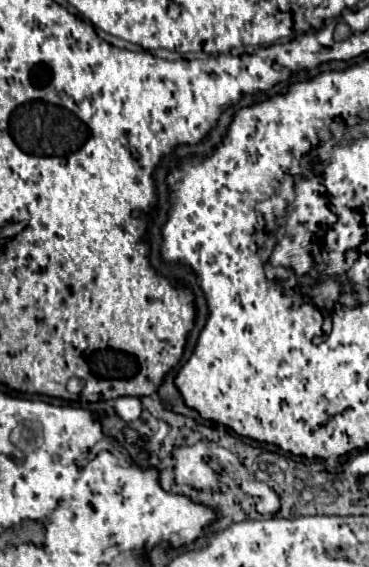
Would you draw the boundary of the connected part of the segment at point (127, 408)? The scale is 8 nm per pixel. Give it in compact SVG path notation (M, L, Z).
M120 397L114 407L124 421L134 421L142 413L142 403L138 397Z

